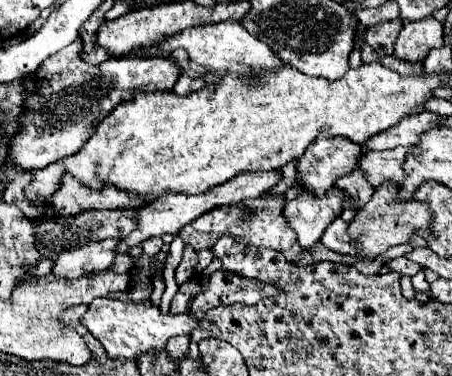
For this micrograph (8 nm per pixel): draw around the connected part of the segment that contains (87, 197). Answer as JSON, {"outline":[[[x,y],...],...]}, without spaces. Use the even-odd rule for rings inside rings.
{"outline":[[[63,176],[61,188],[55,192],[49,204],[55,208],[55,212],[63,216],[75,216],[83,210],[103,210],[103,208],[115,210],[115,208],[145,206],[145,202],[133,196],[127,196],[125,192],[119,192],[117,188],[103,188],[103,190],[85,188],[73,176]]]}

